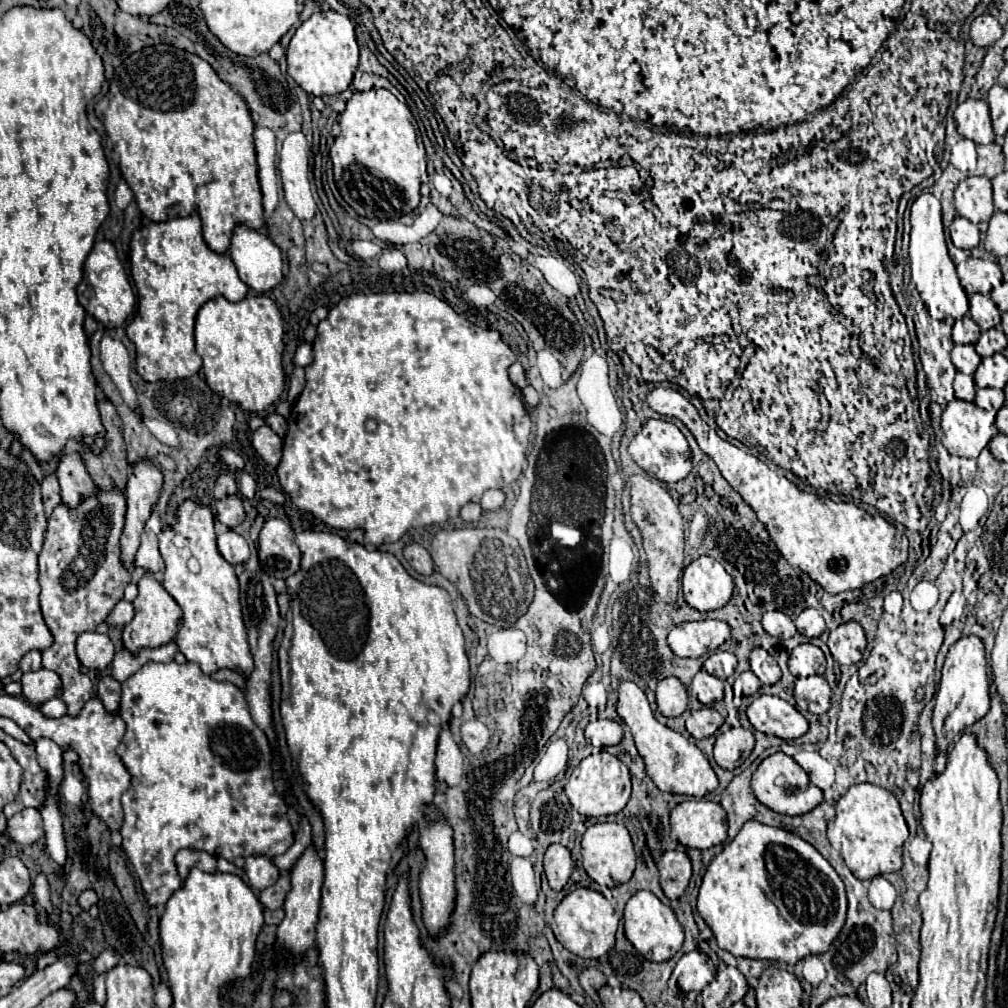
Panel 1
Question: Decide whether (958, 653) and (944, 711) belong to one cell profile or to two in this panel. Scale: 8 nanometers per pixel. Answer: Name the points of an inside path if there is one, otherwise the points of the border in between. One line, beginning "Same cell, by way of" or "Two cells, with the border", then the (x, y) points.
Same cell, by way of (956, 681), (945, 703)

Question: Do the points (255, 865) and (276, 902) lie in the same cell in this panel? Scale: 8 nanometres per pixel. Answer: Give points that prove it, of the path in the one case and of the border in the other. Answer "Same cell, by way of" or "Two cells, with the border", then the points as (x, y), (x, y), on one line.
Two cells, with the border (257, 892), (263, 891), (265, 888), (268, 888), (269, 886), (275, 884), (275, 882), (277, 882), (277, 880), (279, 879), (280, 873)

